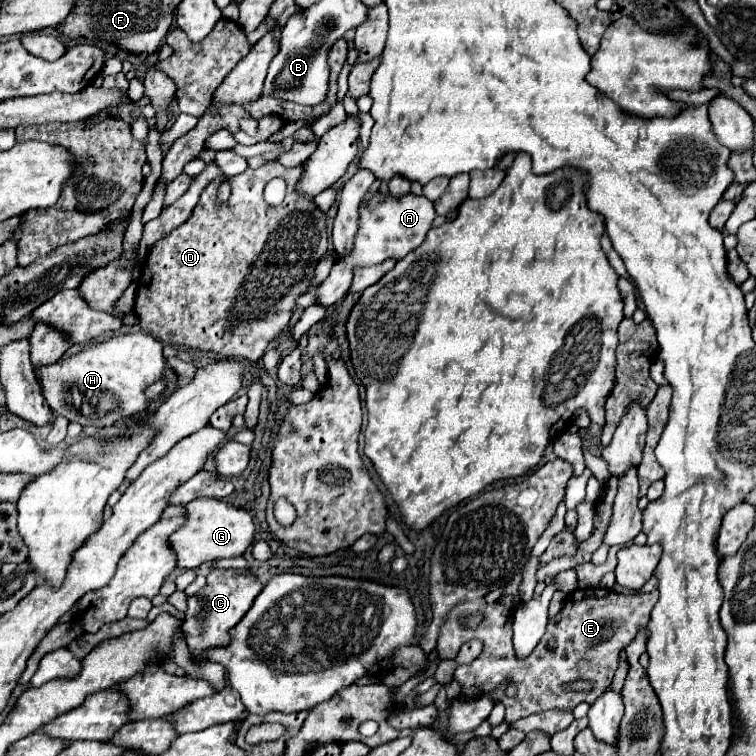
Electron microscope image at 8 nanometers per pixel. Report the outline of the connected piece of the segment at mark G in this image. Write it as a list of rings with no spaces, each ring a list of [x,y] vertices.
[[[198,498],[186,506],[188,522],[172,534],[172,548],[178,556],[180,568],[196,568],[202,562],[212,562],[216,558],[242,556],[254,544],[254,520],[244,508],[236,508],[226,500]]]

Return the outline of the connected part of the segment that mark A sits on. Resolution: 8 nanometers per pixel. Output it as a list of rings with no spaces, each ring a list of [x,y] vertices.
[[[376,192],[368,202],[360,204],[360,218],[358,218],[354,250],[346,258],[336,260],[330,276],[322,282],[322,286],[316,294],[316,302],[324,304],[324,306],[332,306],[340,298],[344,298],[344,294],[348,294],[348,290],[350,290],[356,268],[374,266],[388,258],[396,258],[396,260],[404,258],[410,250],[418,248],[424,242],[426,232],[432,228],[434,218],[436,218],[434,202],[428,200],[426,196],[416,196],[410,192],[410,194],[396,198],[392,194],[384,196],[384,194]]]

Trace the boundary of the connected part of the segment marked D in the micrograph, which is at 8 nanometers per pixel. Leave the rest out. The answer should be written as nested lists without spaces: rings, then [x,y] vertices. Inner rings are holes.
[[[266,162],[256,170],[248,168],[246,172],[228,178],[232,186],[228,202],[216,200],[220,178],[210,182],[192,210],[192,216],[168,236],[160,238],[148,252],[146,264],[142,264],[134,304],[140,330],[172,346],[178,344],[202,352],[218,352],[222,356],[246,358],[256,364],[264,356],[268,344],[288,326],[298,296],[306,292],[318,260],[328,252],[326,214],[296,190],[302,172],[304,166],[284,168],[280,162]],[[274,176],[284,178],[288,184],[288,194],[278,206],[266,204],[262,196],[264,186]]]

